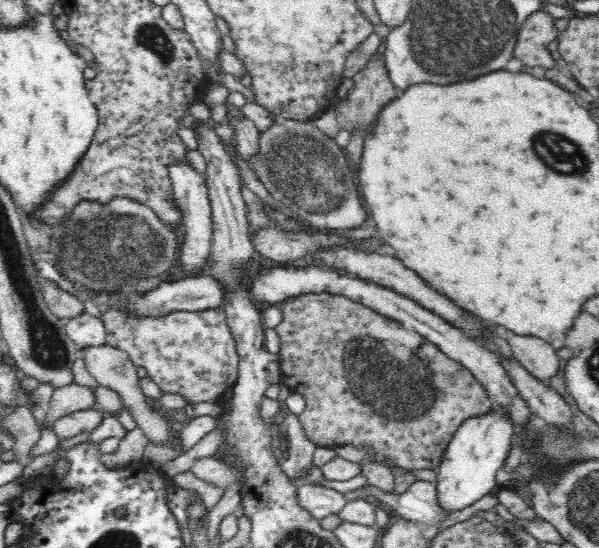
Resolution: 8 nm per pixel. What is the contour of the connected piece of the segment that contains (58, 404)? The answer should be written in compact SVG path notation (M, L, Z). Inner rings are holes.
M75 382L58 388L48 399L49 411L46 417L46 424L51 426L54 420L78 410L92 409L95 404L96 399L93 388L79 386Z

